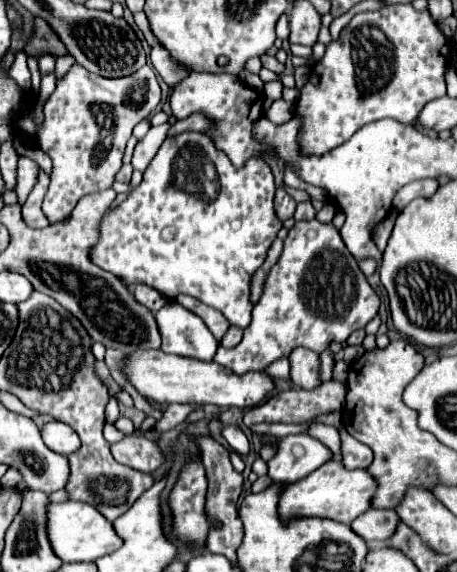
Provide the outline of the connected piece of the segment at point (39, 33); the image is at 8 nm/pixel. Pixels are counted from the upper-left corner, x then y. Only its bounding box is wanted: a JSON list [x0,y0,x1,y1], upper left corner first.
[24,17,66,57]

